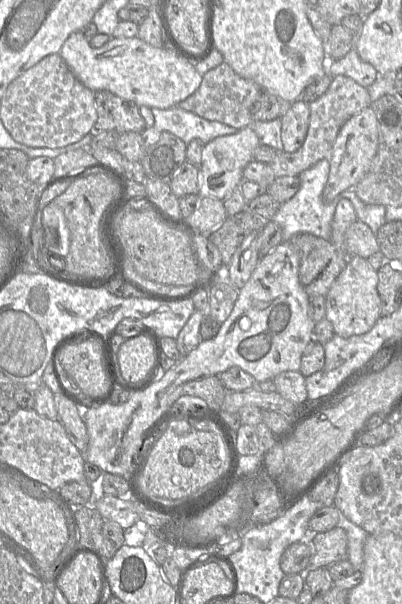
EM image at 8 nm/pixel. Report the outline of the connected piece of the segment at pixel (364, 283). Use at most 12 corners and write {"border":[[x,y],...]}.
{"border":[[349,256],[326,295],[335,335],[368,332],[380,317],[378,275]]}

